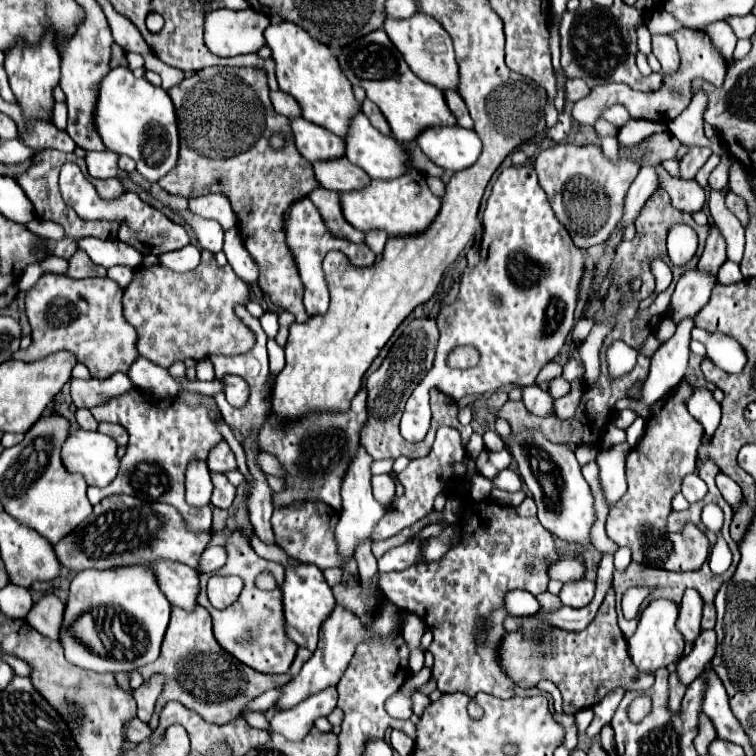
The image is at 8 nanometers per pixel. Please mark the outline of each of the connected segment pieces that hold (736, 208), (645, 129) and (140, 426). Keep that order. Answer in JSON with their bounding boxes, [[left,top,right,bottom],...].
[[726,193,748,227],[618,119,664,145],[88,389,222,531]]

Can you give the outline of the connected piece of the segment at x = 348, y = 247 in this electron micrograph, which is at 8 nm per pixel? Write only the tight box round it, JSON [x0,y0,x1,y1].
[286,199,376,315]

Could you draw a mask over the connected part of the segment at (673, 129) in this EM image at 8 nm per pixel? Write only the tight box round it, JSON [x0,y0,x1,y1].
[668,91,726,156]

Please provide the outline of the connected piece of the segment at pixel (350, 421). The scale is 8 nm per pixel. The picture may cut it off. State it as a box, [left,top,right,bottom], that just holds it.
[258,387,366,509]

